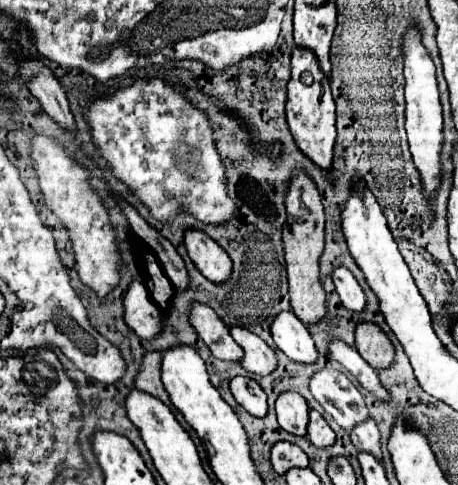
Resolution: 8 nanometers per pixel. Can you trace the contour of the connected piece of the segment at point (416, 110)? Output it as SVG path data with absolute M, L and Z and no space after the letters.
M410 27L404 35L404 77L406 77L406 133L410 141L410 153L414 159L414 167L420 173L422 181L422 195L426 201L434 199L434 193L438 191L442 183L442 105L438 99L438 83L434 75L434 63L428 57L428 51L424 49L420 41L420 33L416 27Z

